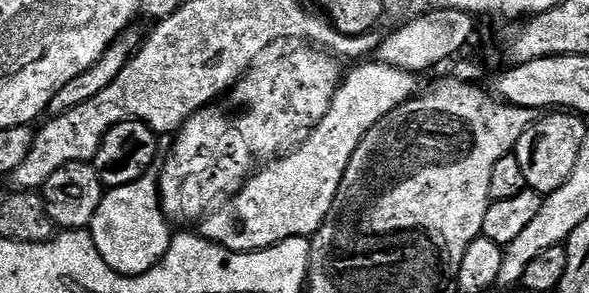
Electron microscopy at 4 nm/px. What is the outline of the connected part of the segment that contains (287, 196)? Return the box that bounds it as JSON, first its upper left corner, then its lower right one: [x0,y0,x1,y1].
[200,62,419,252]

